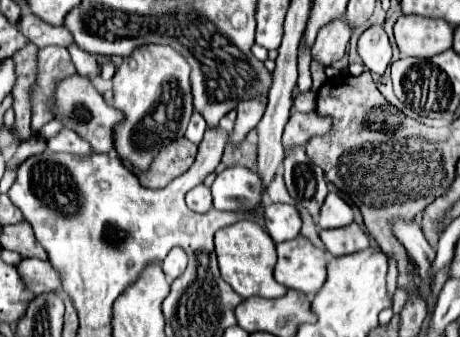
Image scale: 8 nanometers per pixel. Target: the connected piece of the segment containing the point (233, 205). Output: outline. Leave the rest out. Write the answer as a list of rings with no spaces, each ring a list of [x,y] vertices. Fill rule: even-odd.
[[[226,167],[212,183],[212,197],[220,211],[250,211],[262,201],[260,177],[246,167]]]

